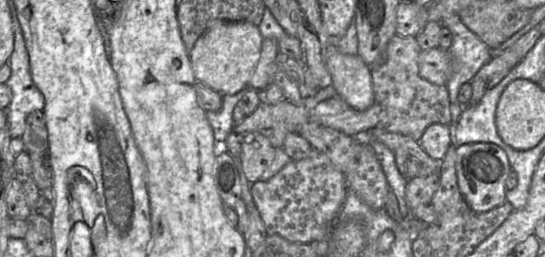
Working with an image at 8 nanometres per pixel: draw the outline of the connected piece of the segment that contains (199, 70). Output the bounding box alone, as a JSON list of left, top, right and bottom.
[190,20,263,95]

